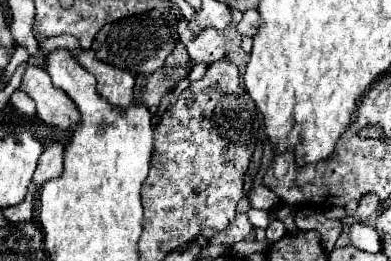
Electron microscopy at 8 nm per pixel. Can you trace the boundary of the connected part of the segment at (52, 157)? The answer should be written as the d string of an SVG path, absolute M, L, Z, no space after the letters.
M55 142L55 144L51 144L43 150L43 154L39 156L39 166L37 166L35 176L33 176L35 186L45 184L47 180L61 176L61 172L63 172L63 152L65 152L65 146L59 144L59 142Z

